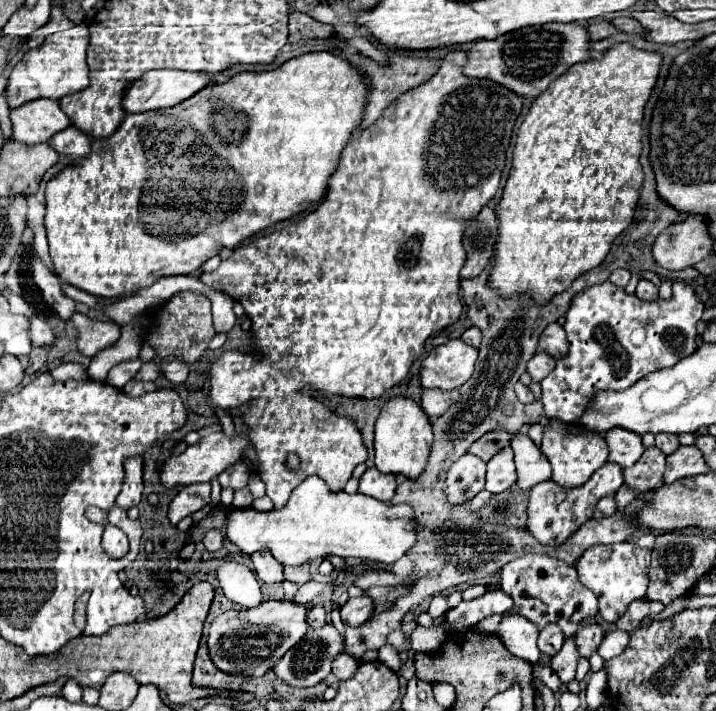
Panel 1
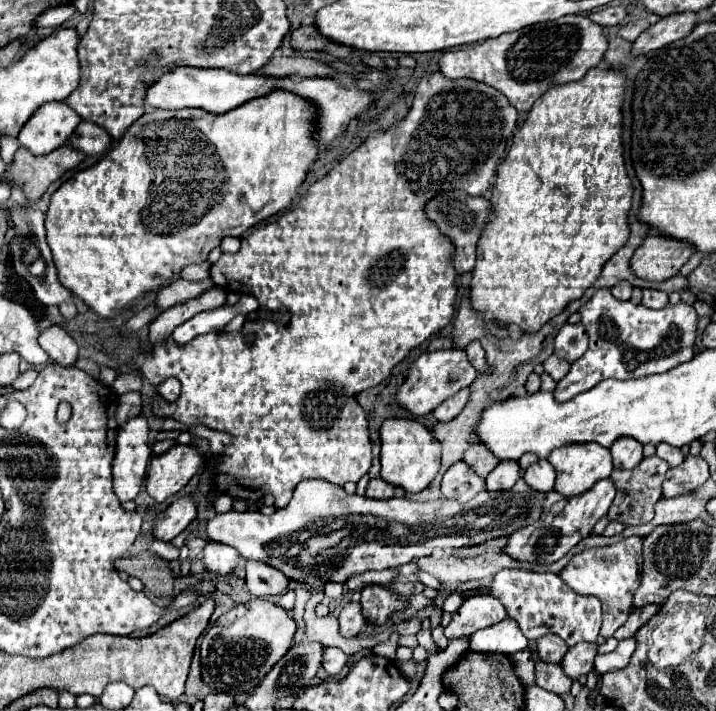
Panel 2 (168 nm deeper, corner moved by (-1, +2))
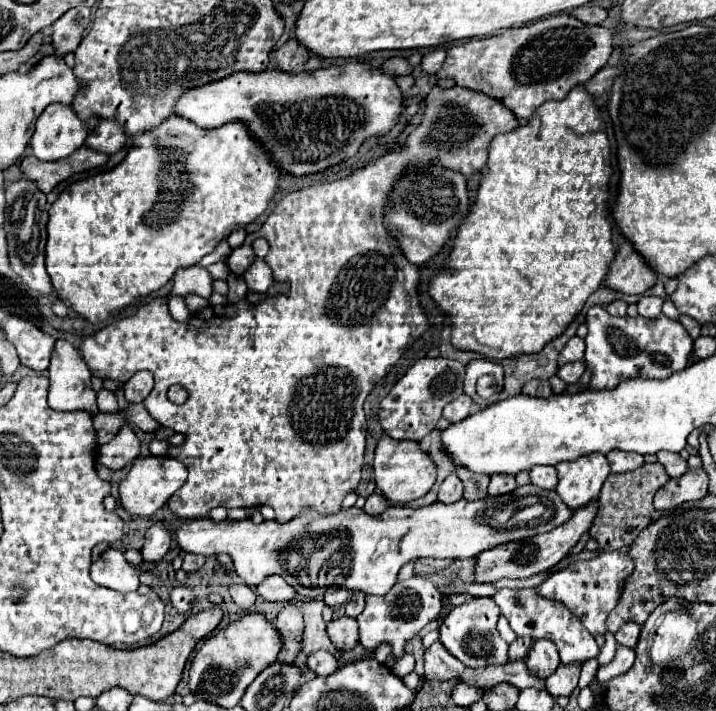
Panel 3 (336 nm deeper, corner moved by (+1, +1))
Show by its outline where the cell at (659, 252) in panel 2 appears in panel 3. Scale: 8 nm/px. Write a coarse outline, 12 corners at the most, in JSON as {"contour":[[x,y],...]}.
{"contour":[[630,242],[620,244],[604,286],[644,294],[658,274]]}

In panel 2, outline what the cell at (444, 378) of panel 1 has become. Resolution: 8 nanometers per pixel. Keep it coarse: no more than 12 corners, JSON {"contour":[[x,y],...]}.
{"contour":[[464,349],[422,353],[398,391],[414,417],[470,387]]}

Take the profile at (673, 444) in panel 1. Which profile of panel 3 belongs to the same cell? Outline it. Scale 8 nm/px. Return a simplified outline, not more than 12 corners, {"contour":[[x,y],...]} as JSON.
{"contour":[[658,452],[658,462],[670,478],[688,470],[686,460],[674,452]]}

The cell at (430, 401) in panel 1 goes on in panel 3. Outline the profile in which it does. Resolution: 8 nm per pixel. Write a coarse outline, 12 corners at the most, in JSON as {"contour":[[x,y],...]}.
{"contour":[[466,394],[458,396],[444,408],[448,422],[460,422],[472,412]]}

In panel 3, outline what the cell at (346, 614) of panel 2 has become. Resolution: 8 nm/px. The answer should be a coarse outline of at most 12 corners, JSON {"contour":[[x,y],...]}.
{"contour":[[342,616],[326,626],[336,650],[358,644],[358,624]]}

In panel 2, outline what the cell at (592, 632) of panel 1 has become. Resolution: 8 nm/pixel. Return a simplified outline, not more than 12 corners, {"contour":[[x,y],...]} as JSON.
{"contour":[[598,643],[570,647],[562,659],[564,673],[578,679],[592,671]]}

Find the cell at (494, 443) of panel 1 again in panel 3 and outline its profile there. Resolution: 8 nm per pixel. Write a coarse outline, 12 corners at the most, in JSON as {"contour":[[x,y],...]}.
{"contour":[[456,470],[464,484],[464,500],[482,500],[488,496],[484,474]]}

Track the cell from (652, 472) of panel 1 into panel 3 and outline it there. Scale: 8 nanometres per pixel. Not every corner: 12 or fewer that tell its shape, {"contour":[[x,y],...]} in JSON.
{"contour":[[660,462],[610,474],[590,536],[620,550],[652,522]]}

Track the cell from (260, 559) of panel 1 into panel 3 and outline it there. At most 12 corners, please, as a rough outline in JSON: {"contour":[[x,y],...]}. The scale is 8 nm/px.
{"contour":[[278,576],[256,592],[268,602],[292,602],[296,590]]}

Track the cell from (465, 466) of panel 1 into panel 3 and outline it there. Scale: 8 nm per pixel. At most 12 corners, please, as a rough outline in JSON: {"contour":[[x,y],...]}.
{"contour":[[450,474],[438,490],[438,502],[462,498],[462,482]]}

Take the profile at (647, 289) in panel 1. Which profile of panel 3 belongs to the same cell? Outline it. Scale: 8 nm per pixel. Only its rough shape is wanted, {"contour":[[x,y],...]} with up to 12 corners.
{"contour":[[642,296],[640,316],[658,318],[664,298]]}

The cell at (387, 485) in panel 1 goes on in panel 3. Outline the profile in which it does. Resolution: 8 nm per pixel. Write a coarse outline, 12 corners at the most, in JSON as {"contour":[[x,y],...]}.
{"contour":[[376,494],[366,500],[366,514],[378,516],[388,508],[386,498]]}

